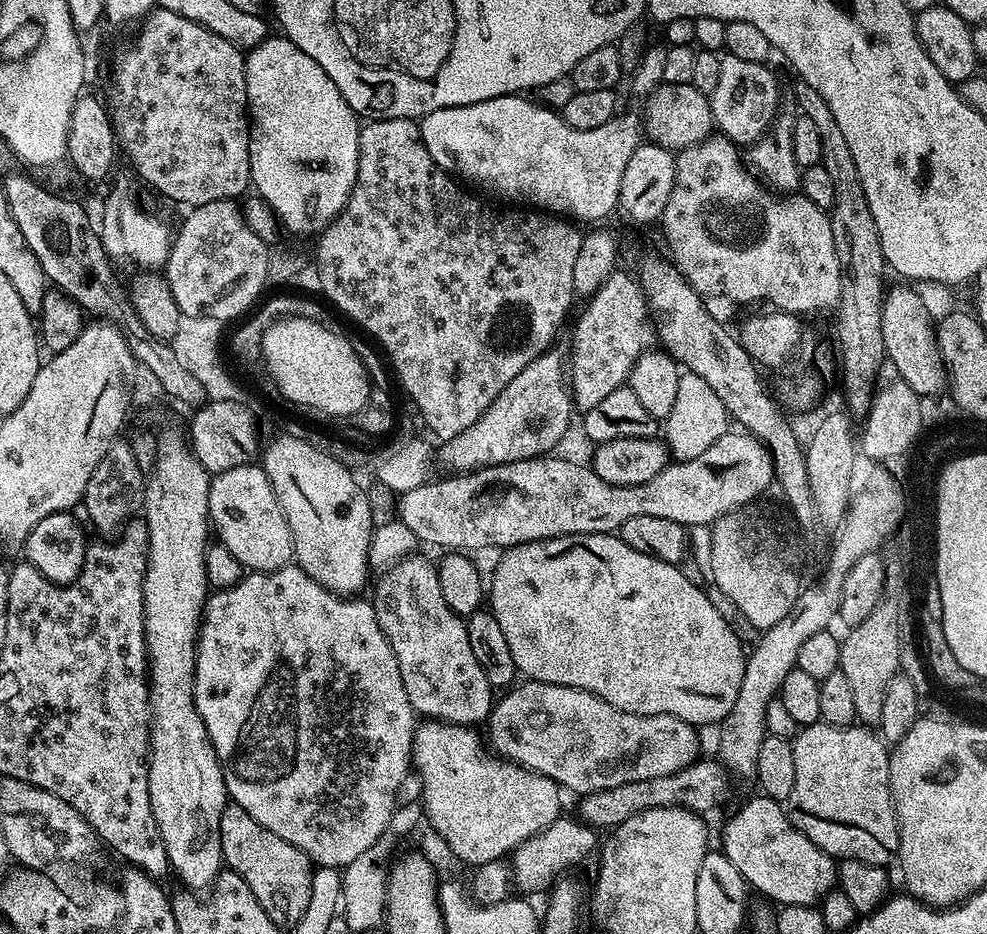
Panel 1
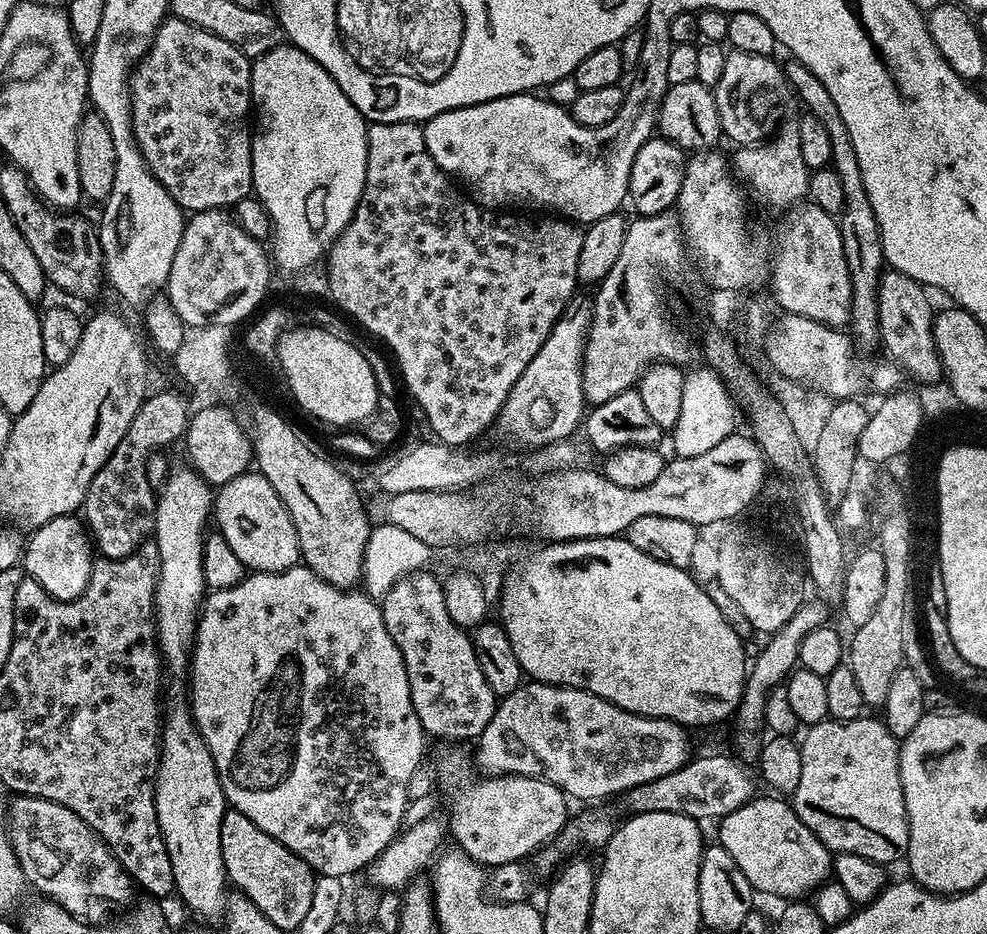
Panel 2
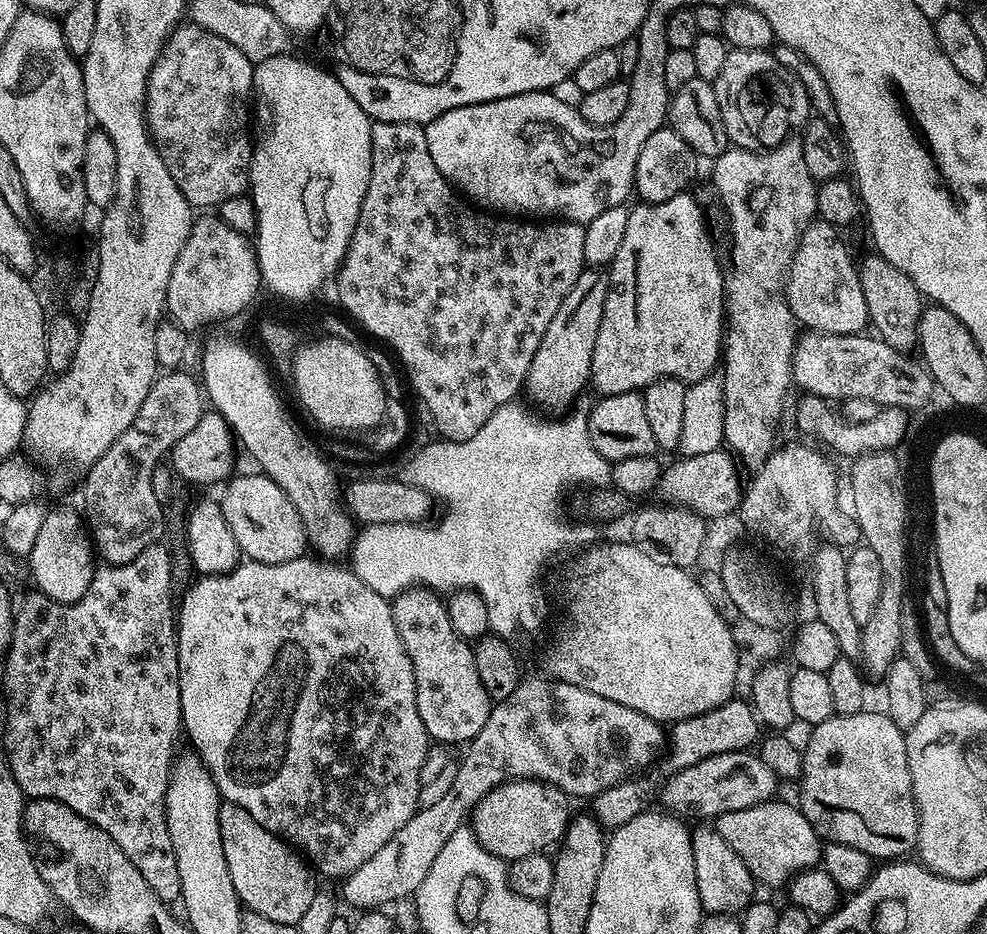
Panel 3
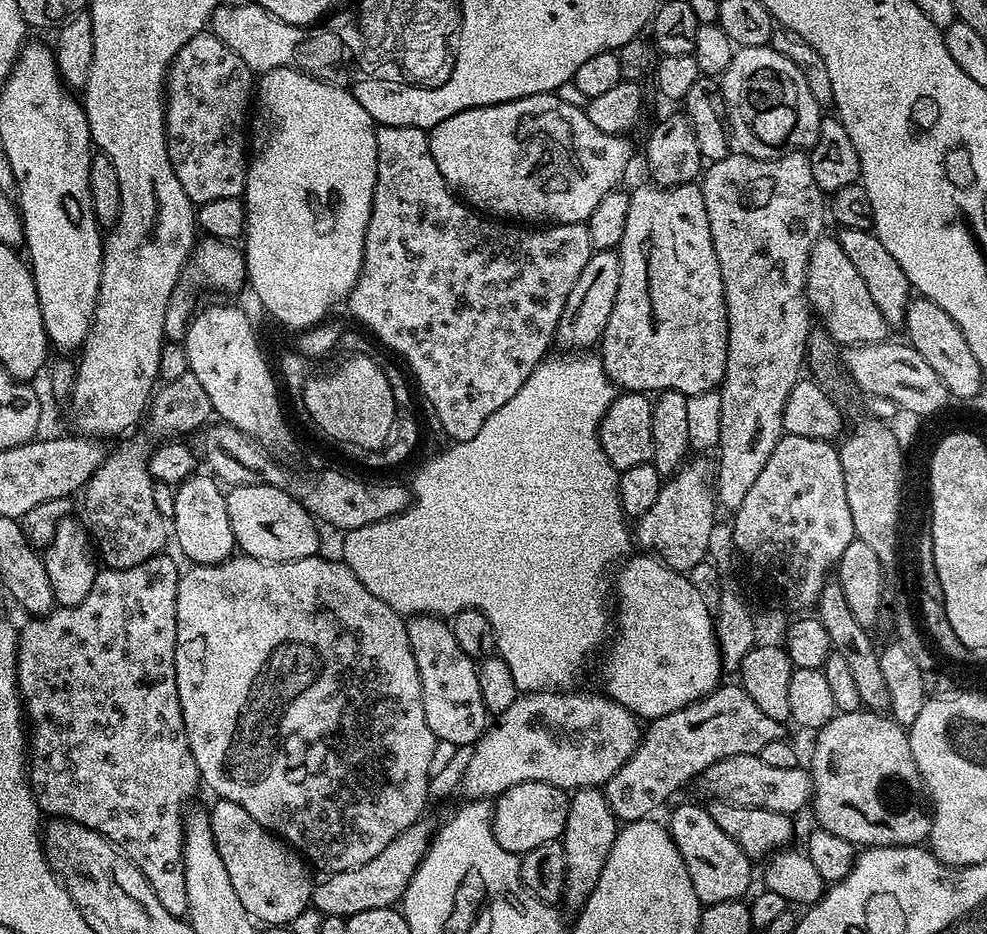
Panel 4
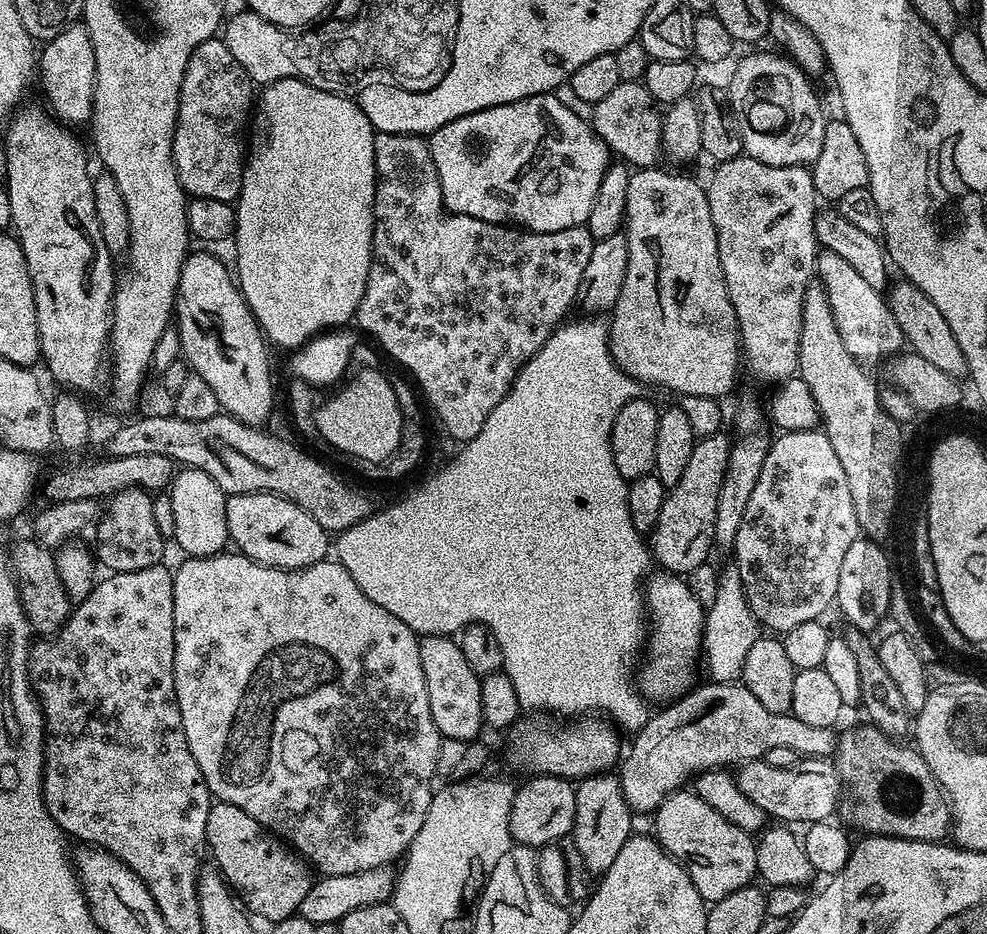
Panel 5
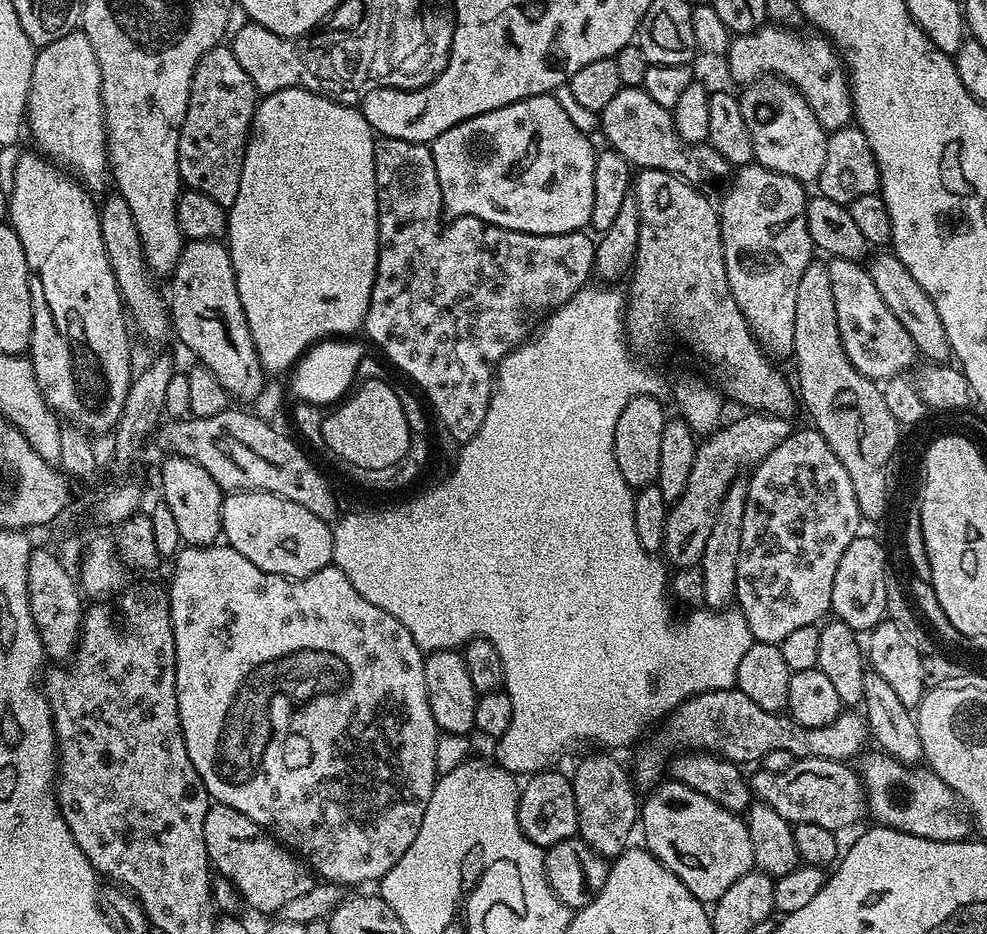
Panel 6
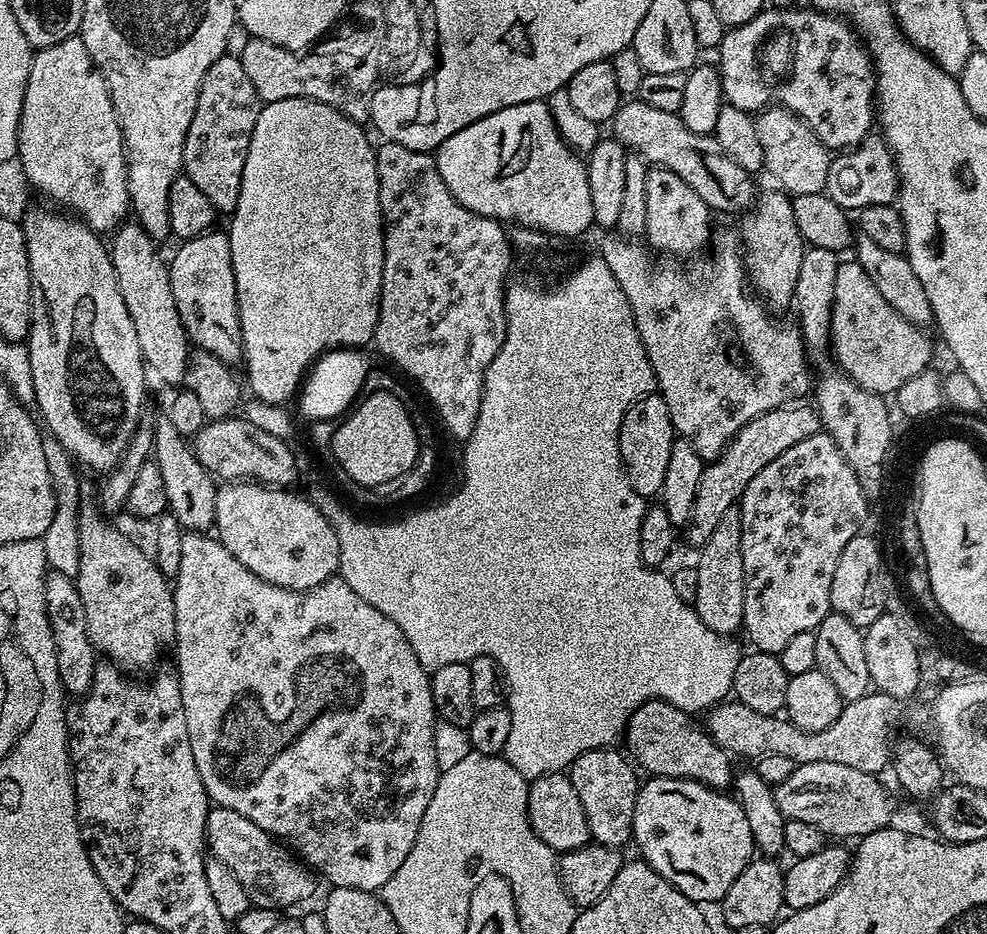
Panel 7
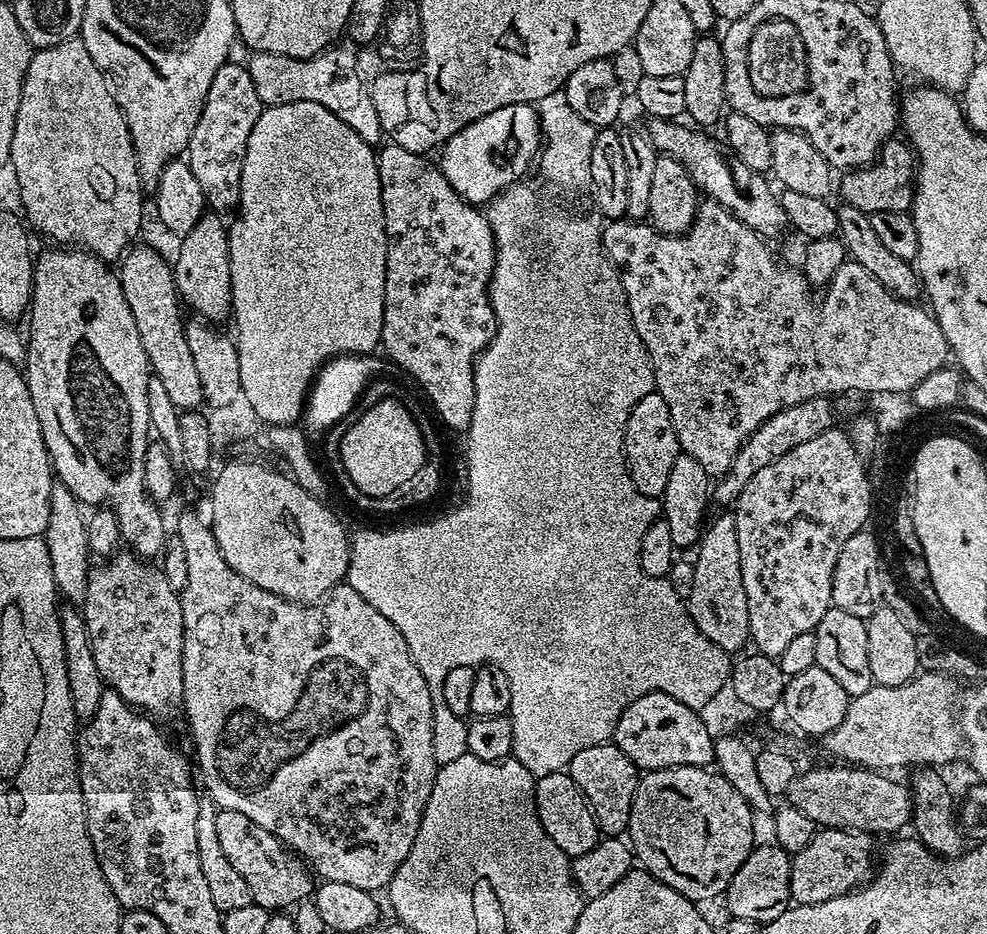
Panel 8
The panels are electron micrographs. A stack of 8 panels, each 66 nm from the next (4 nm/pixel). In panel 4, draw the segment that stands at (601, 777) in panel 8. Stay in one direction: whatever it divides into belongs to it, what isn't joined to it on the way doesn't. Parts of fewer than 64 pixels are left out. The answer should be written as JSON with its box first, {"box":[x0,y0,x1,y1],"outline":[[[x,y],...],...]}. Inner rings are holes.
{"box":[562,794,618,906],"outline":[[[580,794],[568,805],[568,817],[562,843],[564,845],[564,890],[563,903],[583,906],[594,886],[598,886],[598,878],[602,866],[606,866],[606,858],[616,841],[618,821],[610,806],[600,794]]]}

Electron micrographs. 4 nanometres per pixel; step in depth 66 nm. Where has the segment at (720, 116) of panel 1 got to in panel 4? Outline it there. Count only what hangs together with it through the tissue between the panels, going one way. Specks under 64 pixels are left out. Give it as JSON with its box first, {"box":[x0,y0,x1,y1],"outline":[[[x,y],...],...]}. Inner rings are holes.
{"box":[718,46,822,160],"outline":[[[771,46],[737,47],[730,66],[719,77],[718,96],[722,104],[724,99],[731,139],[745,156],[775,160],[789,152],[810,150],[818,142],[822,105],[816,101],[804,71]]]}

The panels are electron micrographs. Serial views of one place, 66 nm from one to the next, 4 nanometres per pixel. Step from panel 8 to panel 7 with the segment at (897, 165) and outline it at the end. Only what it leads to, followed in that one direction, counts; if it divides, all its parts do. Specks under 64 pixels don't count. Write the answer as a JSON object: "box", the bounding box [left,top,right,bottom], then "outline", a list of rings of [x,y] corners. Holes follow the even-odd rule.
{"box":[824,134,900,210],"outline":[[[869,134],[855,148],[841,151],[830,159],[824,192],[845,210],[859,210],[866,206],[893,203],[899,191],[900,175],[896,172],[896,160],[879,135]]]}

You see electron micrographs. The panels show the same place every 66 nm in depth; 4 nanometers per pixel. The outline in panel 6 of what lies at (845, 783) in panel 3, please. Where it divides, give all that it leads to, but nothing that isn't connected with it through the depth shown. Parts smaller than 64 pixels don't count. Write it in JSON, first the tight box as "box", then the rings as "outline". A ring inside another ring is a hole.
{"box":[858,750,960,842],"outline":[[[883,750],[875,751],[865,751],[858,760],[867,815],[873,816],[877,825],[897,828],[918,838],[930,838],[934,842],[960,840],[960,832],[956,832],[956,814],[946,812],[946,782],[927,766],[903,764]]]}

